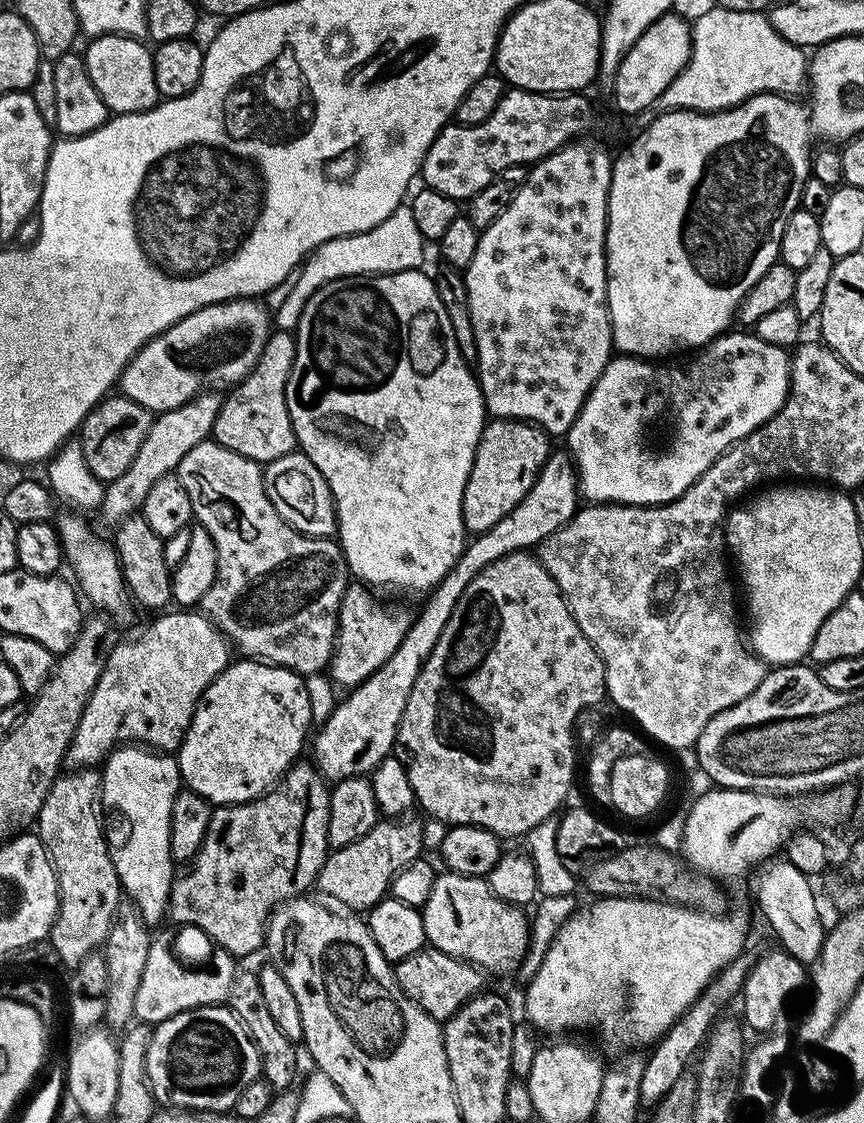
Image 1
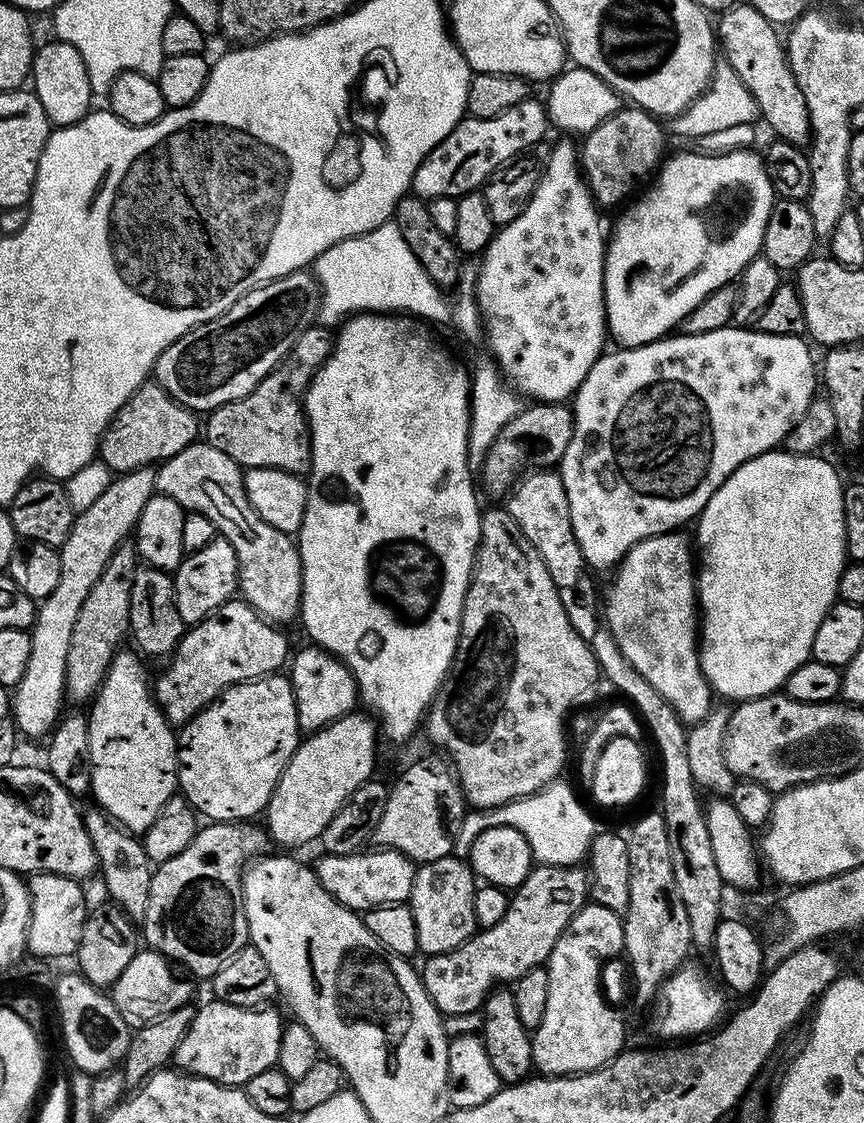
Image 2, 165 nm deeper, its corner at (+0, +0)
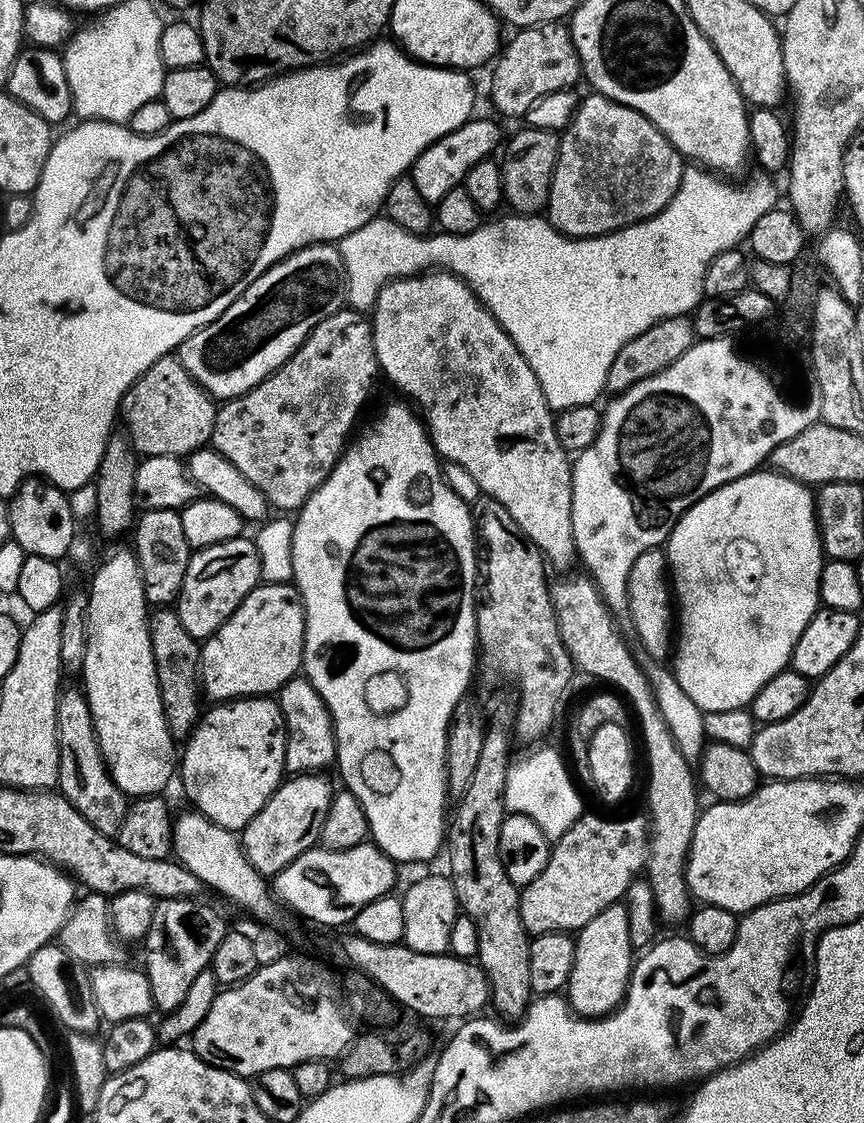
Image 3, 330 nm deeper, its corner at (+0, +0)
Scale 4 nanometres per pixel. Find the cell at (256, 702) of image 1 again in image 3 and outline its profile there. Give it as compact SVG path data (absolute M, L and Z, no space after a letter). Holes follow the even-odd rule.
M271 695L245 696L217 703L209 712L207 709L183 745L184 757L178 760L178 780L184 783L184 792L192 799L191 807L218 826L229 830L244 829L285 779L287 733L280 701Z

